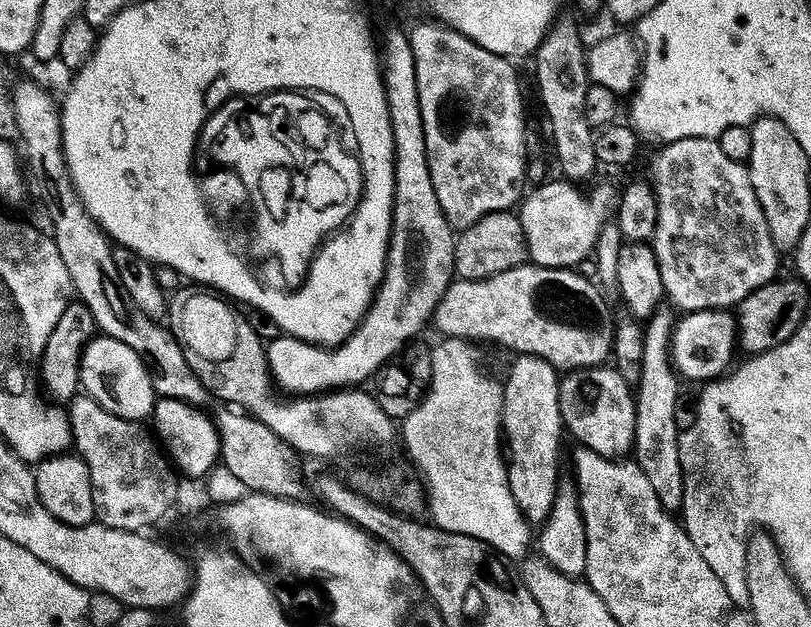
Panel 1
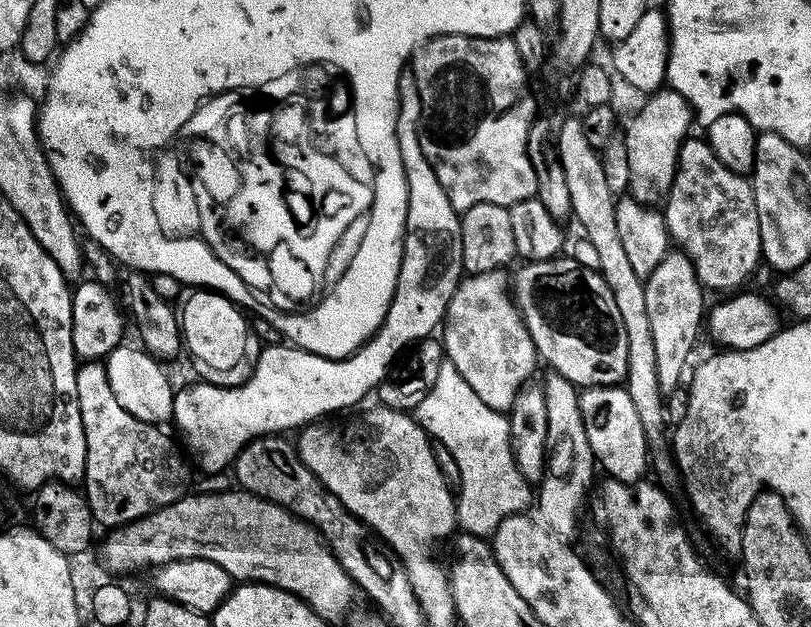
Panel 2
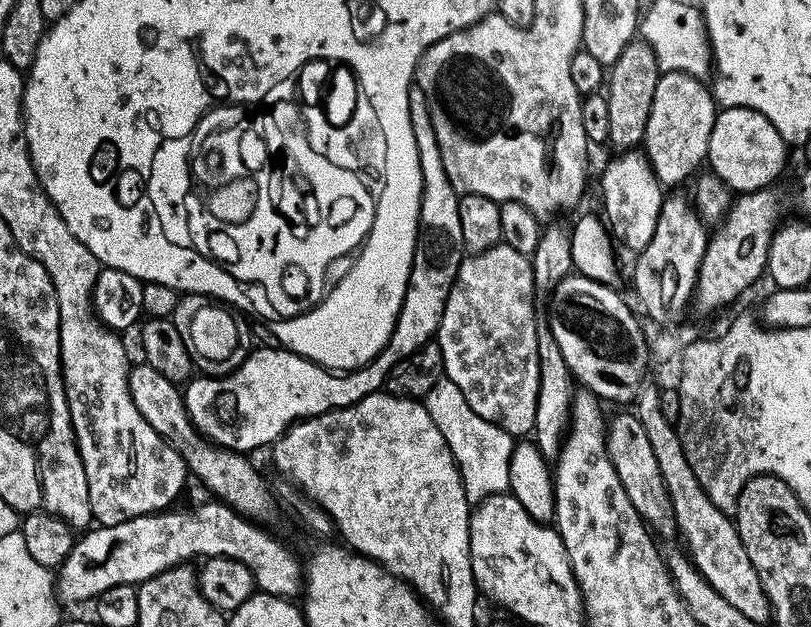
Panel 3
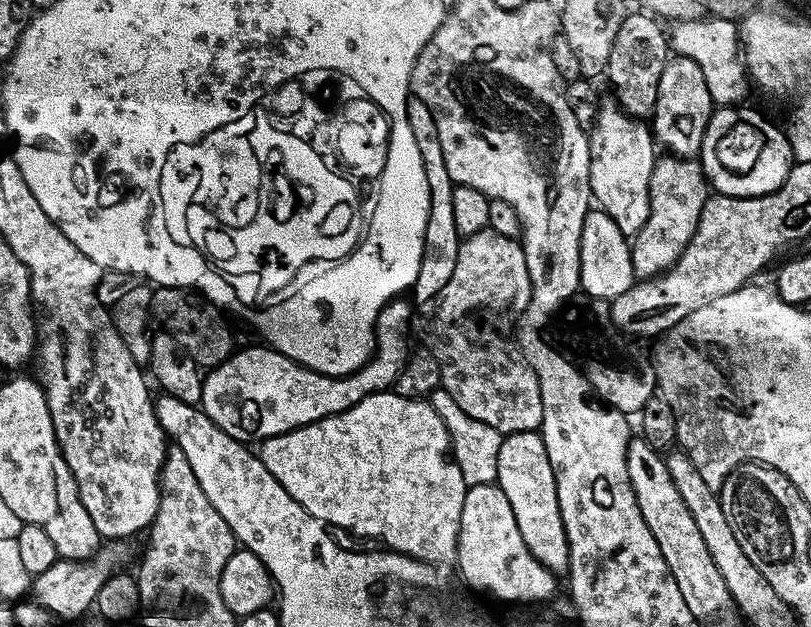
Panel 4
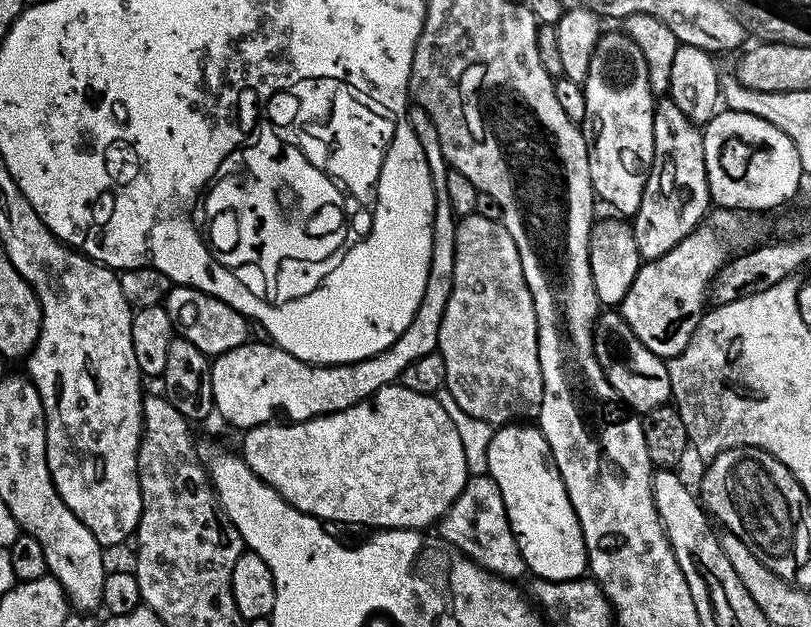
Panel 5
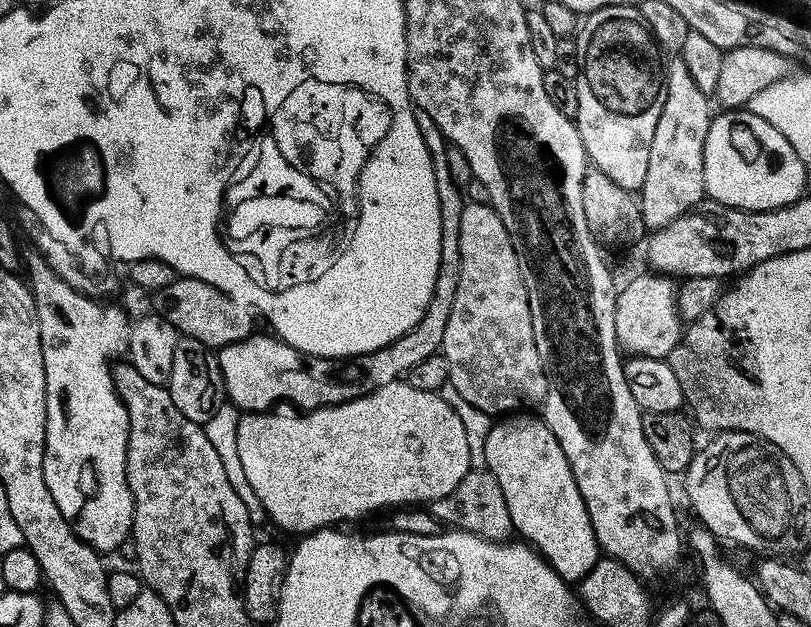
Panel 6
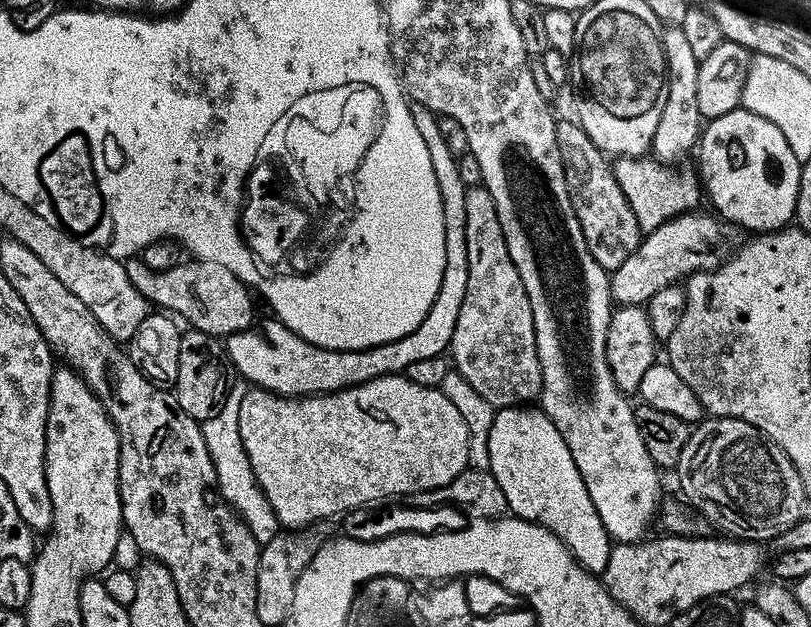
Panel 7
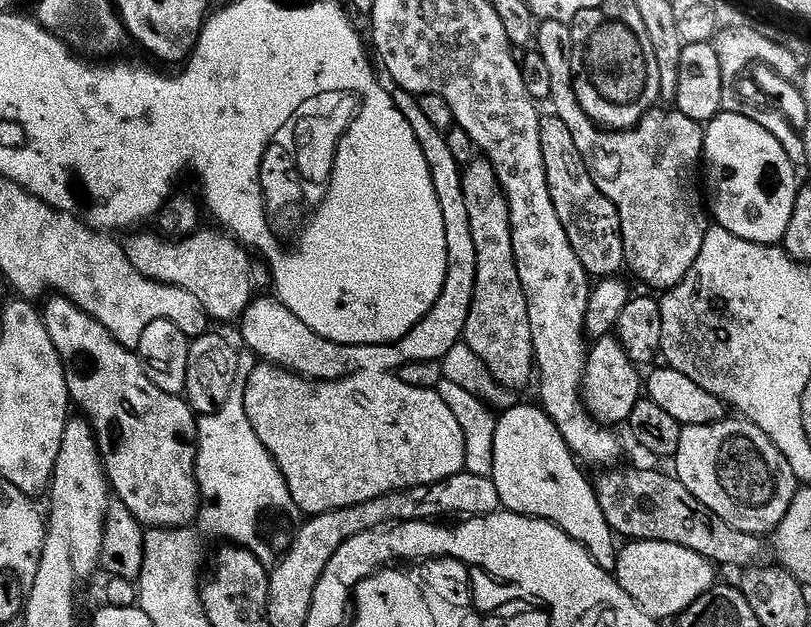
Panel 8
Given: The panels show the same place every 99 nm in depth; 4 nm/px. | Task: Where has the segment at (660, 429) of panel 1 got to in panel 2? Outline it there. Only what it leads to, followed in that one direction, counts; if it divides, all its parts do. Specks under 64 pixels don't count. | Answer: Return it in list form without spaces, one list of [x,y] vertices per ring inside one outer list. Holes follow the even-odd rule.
[[[672,250],[661,257],[654,270],[643,281],[646,298],[646,318],[650,326],[650,338],[654,344],[657,382],[661,389],[671,390],[681,383],[684,363],[692,352],[696,334],[701,333],[706,316],[705,293],[692,271],[692,264],[681,251]]]

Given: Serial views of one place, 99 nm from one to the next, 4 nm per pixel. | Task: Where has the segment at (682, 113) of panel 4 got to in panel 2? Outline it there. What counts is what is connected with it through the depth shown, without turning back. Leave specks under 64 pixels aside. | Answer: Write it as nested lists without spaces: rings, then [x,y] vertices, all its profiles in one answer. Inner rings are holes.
[[[662,88],[649,95],[638,114],[633,118],[624,143],[628,152],[629,184],[628,192],[631,199],[643,204],[644,207],[659,205],[667,196],[673,178],[678,167],[680,149],[689,137],[688,130],[690,122],[693,123],[694,117],[687,100],[680,94],[669,88]]]

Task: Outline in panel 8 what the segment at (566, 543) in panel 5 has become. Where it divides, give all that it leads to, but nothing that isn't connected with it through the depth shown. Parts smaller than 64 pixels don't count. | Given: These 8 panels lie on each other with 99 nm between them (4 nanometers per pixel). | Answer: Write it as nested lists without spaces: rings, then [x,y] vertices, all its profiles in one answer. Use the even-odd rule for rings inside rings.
[[[513,402],[497,415],[494,426],[494,462],[491,478],[494,482],[494,490],[498,490],[500,508],[523,516],[537,516],[539,520],[549,520],[570,538],[578,541],[592,555],[594,562],[602,566],[602,570],[615,573],[618,540],[602,514],[602,506],[598,506],[593,481],[584,477],[583,470],[585,471],[578,463],[577,457],[568,449],[568,444],[562,438],[558,426],[539,403]]]

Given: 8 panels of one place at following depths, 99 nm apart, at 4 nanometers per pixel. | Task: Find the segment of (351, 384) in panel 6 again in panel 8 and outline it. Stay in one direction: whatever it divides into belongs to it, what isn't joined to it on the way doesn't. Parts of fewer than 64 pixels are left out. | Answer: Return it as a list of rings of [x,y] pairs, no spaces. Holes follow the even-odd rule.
[[[398,87],[391,89],[392,101],[398,110],[402,110],[402,118],[410,122],[414,130],[414,138],[418,138],[418,146],[422,146],[422,154],[426,158],[426,166],[430,170],[430,178],[434,186],[434,194],[438,198],[438,206],[442,210],[442,226],[446,234],[446,274],[442,282],[442,290],[438,298],[430,306],[428,313],[423,316],[415,326],[406,334],[402,334],[397,340],[390,342],[378,342],[377,344],[343,344],[334,342],[330,338],[322,338],[298,314],[294,314],[275,295],[253,295],[252,301],[244,307],[244,312],[238,318],[240,324],[240,336],[250,351],[264,362],[281,364],[291,372],[297,372],[299,376],[308,376],[312,380],[337,380],[343,376],[349,376],[355,372],[391,372],[395,373],[406,362],[415,360],[443,360],[446,350],[450,346],[461,343],[466,326],[466,314],[470,314],[470,298],[474,298],[474,238],[470,235],[470,217],[466,214],[466,201],[462,199],[462,178],[460,177],[462,165],[456,161],[454,154],[450,154],[450,146],[446,146],[444,133],[440,132],[428,119],[422,115],[416,96],[411,92]]]

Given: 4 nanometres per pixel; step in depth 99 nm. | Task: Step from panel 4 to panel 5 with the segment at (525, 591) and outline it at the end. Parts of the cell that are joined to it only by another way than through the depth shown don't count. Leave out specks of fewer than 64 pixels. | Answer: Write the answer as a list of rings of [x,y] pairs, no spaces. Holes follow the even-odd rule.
[[[472,476],[462,490],[462,494],[450,506],[450,510],[439,520],[438,529],[439,539],[445,544],[451,544],[452,547],[460,549],[461,554],[470,557],[470,559],[480,568],[494,576],[503,576],[505,578],[517,578],[516,576],[525,575],[526,569],[524,559],[518,550],[518,542],[514,542],[514,534],[510,530],[510,522],[506,518],[506,506],[502,502],[502,490],[492,480],[491,476]]]

